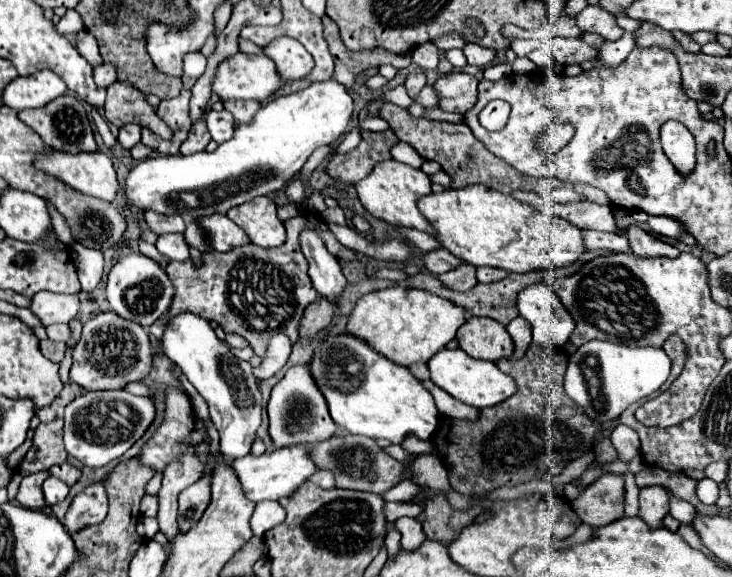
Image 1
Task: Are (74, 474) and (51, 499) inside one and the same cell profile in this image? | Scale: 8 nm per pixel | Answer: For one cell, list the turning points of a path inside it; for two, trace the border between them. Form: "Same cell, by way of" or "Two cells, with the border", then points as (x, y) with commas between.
Two cells, with the border (49, 476), (57, 477), (58, 479), (61, 479), (64, 483), (66, 483), (66, 485), (69, 486)

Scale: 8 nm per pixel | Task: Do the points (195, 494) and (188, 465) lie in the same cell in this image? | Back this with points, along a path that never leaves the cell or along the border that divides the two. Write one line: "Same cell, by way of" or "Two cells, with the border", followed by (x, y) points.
Two cells, with the border (181, 532), (178, 523), (178, 497), (184, 489), (199, 481), (202, 476)

